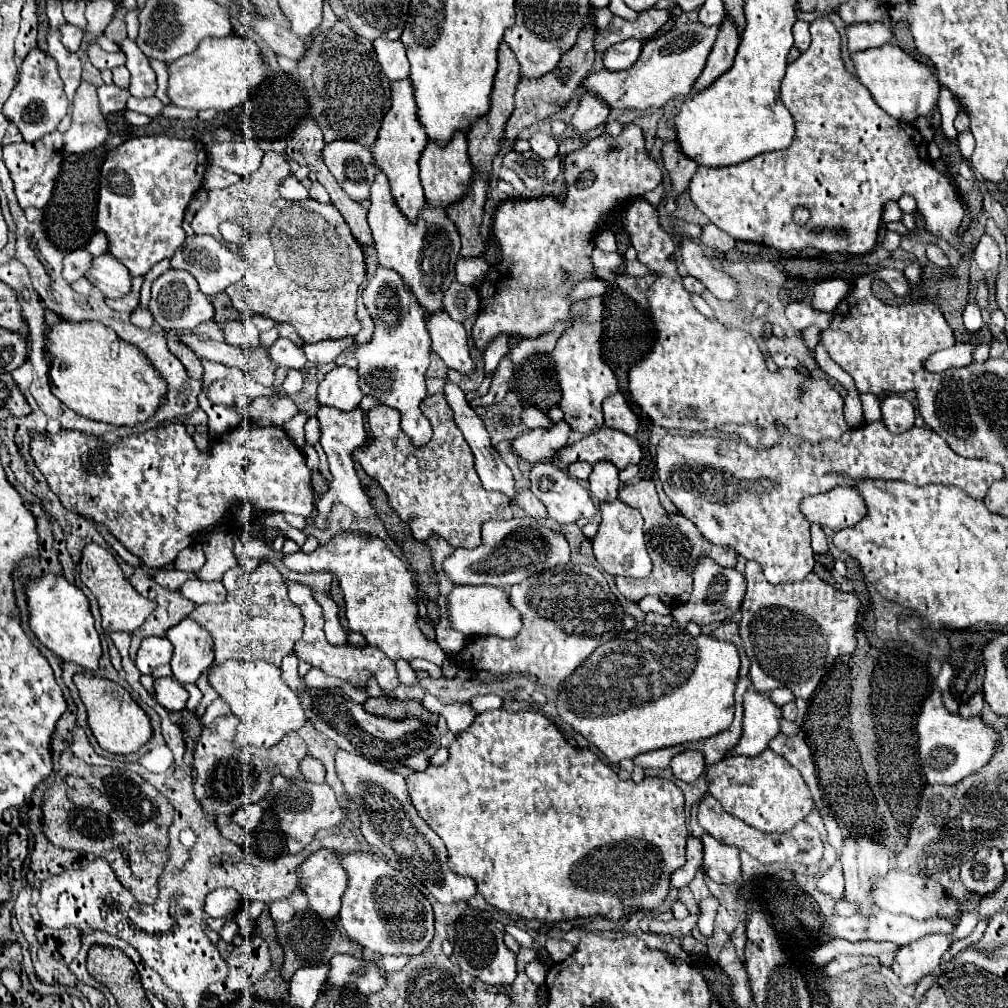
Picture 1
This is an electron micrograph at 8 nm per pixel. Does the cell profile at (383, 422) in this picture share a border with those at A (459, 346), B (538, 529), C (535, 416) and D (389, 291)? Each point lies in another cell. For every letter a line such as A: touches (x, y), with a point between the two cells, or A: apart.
A: apart
B: touches (480, 532)
C: apart
D: touches (403, 425)

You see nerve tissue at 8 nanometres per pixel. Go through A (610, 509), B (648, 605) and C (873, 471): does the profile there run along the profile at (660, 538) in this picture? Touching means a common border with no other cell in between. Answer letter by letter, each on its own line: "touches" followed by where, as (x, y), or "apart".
A: touches (644, 542)
B: touches (657, 597)
C: touches (706, 537)

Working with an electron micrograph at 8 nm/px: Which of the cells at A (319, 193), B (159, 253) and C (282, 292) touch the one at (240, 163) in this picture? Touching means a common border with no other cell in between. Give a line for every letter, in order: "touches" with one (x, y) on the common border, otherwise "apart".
A: apart
B: touches (208, 155)
C: touches (256, 169)

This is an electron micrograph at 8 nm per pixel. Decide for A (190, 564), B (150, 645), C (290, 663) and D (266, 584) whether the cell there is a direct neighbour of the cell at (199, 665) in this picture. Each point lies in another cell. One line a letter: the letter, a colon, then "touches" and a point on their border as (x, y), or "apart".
A: apart
B: touches (172, 648)
C: apart
D: touches (209, 633)

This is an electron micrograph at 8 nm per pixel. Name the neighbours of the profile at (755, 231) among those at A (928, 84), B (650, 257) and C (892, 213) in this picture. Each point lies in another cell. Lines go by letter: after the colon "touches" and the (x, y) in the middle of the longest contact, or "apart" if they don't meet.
A: touches (878, 105)
B: apart
C: touches (884, 205)

